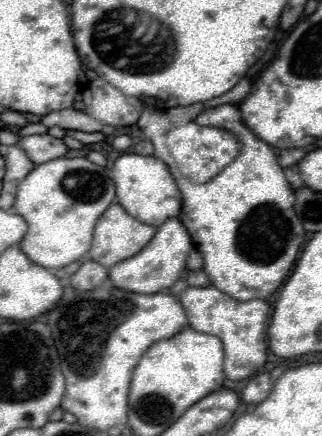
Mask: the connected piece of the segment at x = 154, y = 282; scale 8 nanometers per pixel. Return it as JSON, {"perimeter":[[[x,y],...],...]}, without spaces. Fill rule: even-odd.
{"perimeter":[[[178,217],[168,219],[168,223],[164,223],[156,231],[152,241],[144,247],[144,251],[140,251],[132,259],[116,263],[110,269],[110,281],[114,287],[130,291],[130,293],[144,293],[144,295],[160,293],[160,291],[172,287],[176,283],[176,279],[182,275],[182,271],[186,267],[186,257],[190,251],[192,251],[192,241],[190,241],[188,231],[180,223],[180,219]]]}

